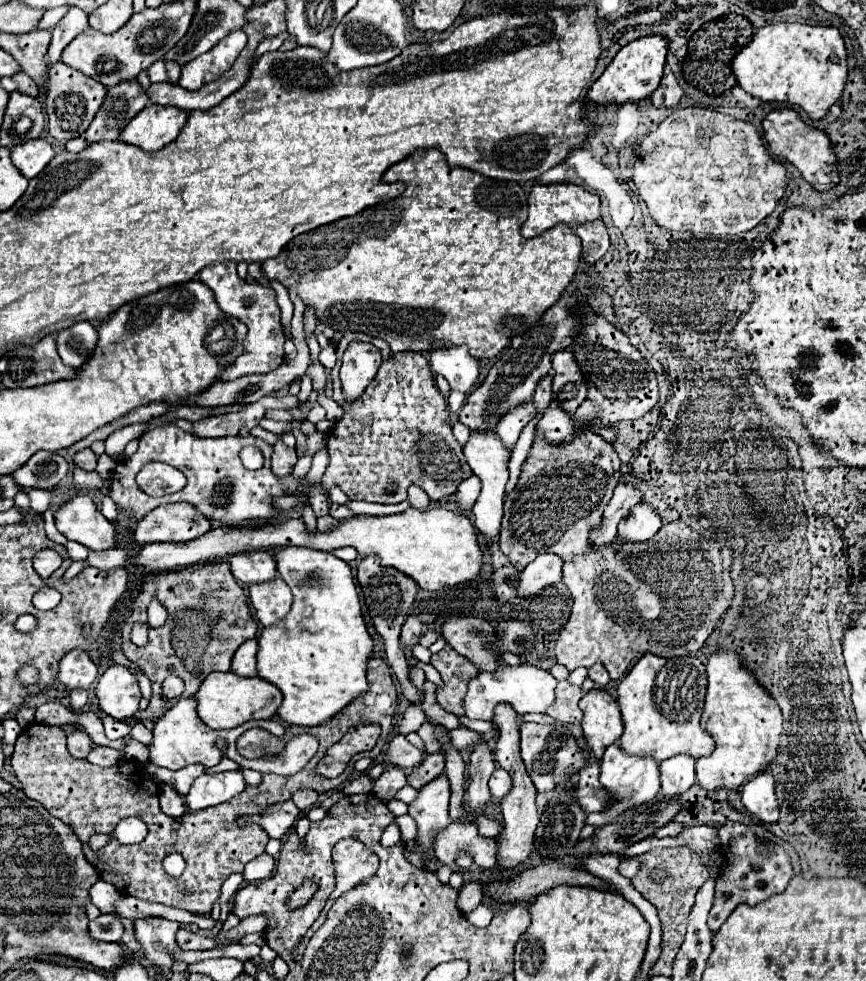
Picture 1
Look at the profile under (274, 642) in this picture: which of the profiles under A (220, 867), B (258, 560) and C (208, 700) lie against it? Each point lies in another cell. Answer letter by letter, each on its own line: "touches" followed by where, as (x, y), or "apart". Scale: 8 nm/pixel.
A: touches (344, 707)
B: touches (276, 565)
C: touches (274, 686)

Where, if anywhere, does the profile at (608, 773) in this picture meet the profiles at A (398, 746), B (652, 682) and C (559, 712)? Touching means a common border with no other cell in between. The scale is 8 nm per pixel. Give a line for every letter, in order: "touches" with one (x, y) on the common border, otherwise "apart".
A: apart
B: touches (637, 755)
C: apart

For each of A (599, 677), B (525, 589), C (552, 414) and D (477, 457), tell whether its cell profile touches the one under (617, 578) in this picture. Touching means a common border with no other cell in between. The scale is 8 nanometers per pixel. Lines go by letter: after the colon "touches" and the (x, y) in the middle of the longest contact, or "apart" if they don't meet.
A: touches (604, 666)
B: touches (553, 553)
C: touches (554, 443)
D: touches (500, 527)

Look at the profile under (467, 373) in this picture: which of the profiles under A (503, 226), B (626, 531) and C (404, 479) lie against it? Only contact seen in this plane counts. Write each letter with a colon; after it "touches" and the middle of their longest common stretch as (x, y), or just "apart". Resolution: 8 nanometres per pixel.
A: touches (457, 345)
B: apart
C: touches (429, 365)

